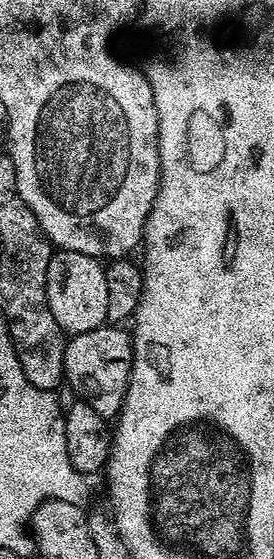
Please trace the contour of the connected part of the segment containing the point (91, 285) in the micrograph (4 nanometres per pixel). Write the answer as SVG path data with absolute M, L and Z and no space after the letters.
M54 251L47 266L47 302L51 314L55 314L55 322L59 322L61 331L76 334L95 330L107 321L107 278L102 261L96 256Z

